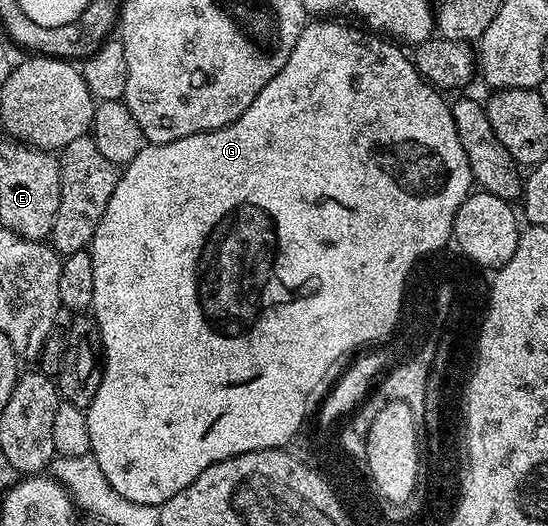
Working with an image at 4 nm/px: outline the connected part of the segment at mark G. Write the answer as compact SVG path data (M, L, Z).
M314 20L303 25L295 37L294 47L284 64L284 68L280 68L280 72L276 72L276 76L272 76L272 80L268 80L268 84L264 84L264 88L260 88L260 96L256 96L256 100L252 100L252 104L248 104L246 111L232 124L208 132L184 136L180 140L172 140L168 144L143 145L142 151L131 162L127 162L118 175L116 192L112 192L112 200L108 200L108 208L104 208L104 216L100 220L94 238L88 247L92 260L92 277L96 287L96 292L92 292L92 300L94 301L92 315L94 314L95 320L98 321L96 333L100 339L102 379L100 380L100 388L96 388L96 396L92 396L92 404L85 407L85 412L88 420L90 453L94 455L96 464L100 464L100 472L104 472L108 484L112 484L112 488L116 488L116 492L120 492L120 496L124 496L126 500L132 500L134 504L160 508L165 502L172 500L172 496L176 496L176 492L188 488L188 484L192 484L192 480L196 480L196 476L200 476L200 472L204 472L204 468L216 464L220 460L228 460L232 456L253 450L277 450L293 443L296 436L290 430L293 430L297 435L300 424L307 421L306 405L310 402L310 393L325 380L326 373L330 369L335 369L339 365L343 350L354 348L361 351L368 344L370 337L386 334L388 326L393 323L395 296L402 283L404 268L414 255L418 255L430 247L451 241L456 212L462 201L472 193L474 177L470 171L468 156L464 156L464 148L460 148L460 136L456 136L456 124L450 115L450 106L442 99L445 97L423 78L418 69L414 67L413 61L408 57L407 51L406 54L402 51L405 49L401 45L395 44L377 33L367 32L357 25L354 25L355 27L345 26L342 22L345 21Z

